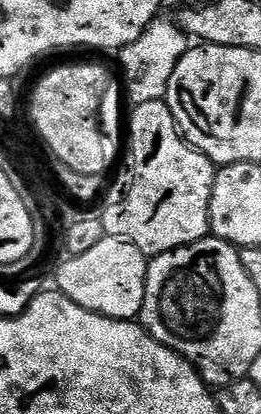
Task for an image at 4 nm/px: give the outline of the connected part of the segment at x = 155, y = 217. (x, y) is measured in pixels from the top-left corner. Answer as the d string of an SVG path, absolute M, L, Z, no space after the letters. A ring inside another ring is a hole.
M165 101L148 102L142 106L133 106L131 112L133 112L133 115L129 118L129 191L127 191L122 198L117 198L114 202L107 203L105 211L100 211L99 217L108 237L121 238L125 242L135 244L135 248L139 248L147 256L166 254L180 246L198 242L201 238L206 237L206 235L210 233L209 205L211 204L215 166L214 163L209 161L207 155L200 154L194 146L190 146L189 143L185 141L181 131L177 129L177 122L173 119L173 114L169 111L169 105L167 105Z

